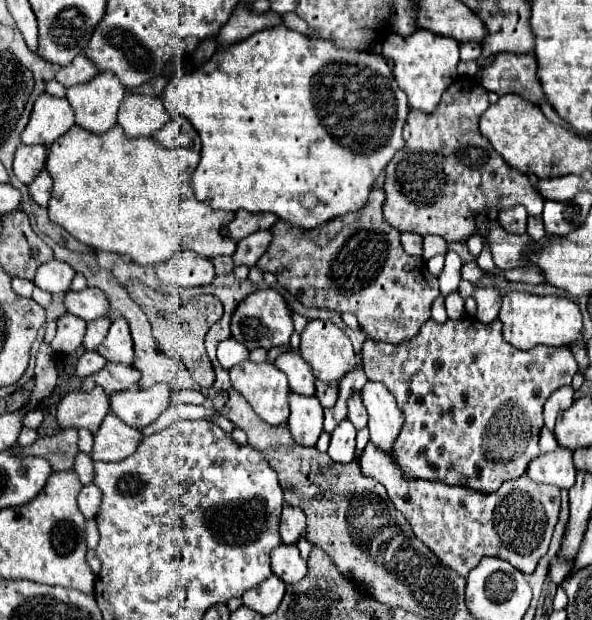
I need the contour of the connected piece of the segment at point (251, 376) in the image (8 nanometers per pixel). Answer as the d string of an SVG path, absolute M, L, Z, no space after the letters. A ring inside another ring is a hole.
M243 360L237 366L233 366L229 370L231 374L231 382L233 388L251 404L251 408L255 410L255 414L269 422L269 424L283 424L287 422L289 416L289 404L287 404L287 396L289 396L289 386L287 386L287 378L281 370L277 370L273 364L255 364L251 360Z

